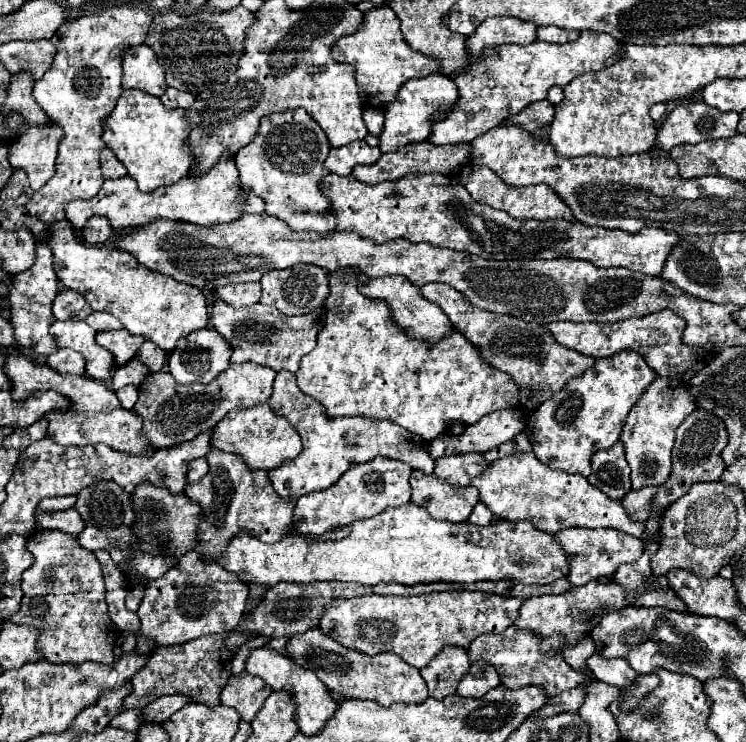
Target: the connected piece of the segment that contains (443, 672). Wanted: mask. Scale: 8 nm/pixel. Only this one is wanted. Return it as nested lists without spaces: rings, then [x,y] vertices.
[[[445,647],[427,667],[421,669],[421,677],[429,687],[429,697],[443,699],[447,695],[453,695],[469,667],[471,661],[465,649]]]

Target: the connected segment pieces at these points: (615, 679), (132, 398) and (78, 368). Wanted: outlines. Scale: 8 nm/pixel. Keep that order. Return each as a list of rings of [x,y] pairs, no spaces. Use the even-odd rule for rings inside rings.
[[[593,653],[587,659],[587,667],[597,681],[615,685],[619,689],[623,689],[629,681],[633,681],[637,677],[637,673],[627,665],[627,661],[623,661],[623,659],[605,659],[597,653]]]
[[[125,385],[117,391],[117,397],[121,401],[121,405],[125,405],[127,409],[131,409],[137,403],[137,387],[135,385]]]
[[[59,349],[49,355],[47,365],[61,375],[85,375],[85,359],[73,349]]]

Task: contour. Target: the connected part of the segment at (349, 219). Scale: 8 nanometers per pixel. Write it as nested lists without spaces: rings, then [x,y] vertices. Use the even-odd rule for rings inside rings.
[[[329,173],[321,181],[321,191],[331,201],[337,217],[337,231],[353,231],[373,243],[385,243],[403,237],[411,243],[429,243],[445,249],[467,251],[483,259],[585,259],[599,267],[627,267],[643,275],[661,277],[665,257],[673,251],[679,237],[659,227],[645,227],[639,233],[609,231],[587,227],[579,221],[537,221],[513,219],[505,211],[477,203],[457,183],[455,177],[439,173],[405,175],[397,181],[365,185],[353,175],[341,177]]]

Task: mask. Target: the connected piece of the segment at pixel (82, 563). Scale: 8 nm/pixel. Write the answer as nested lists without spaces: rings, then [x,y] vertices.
[[[41,531],[33,533],[27,541],[27,549],[33,555],[33,565],[23,573],[23,601],[21,609],[9,617],[9,623],[15,625],[31,625],[39,631],[37,649],[49,663],[85,663],[85,661],[101,661],[113,663],[113,649],[121,637],[117,625],[109,619],[105,605],[105,585],[101,577],[101,567],[91,551],[81,549],[73,535],[65,535],[63,531]]]

